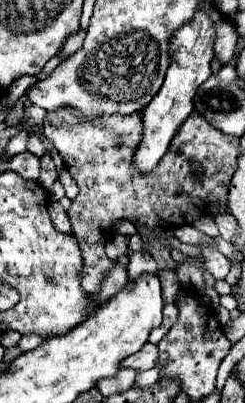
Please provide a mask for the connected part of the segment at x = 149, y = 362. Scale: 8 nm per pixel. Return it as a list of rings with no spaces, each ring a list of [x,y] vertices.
[[[145,344],[139,352],[127,356],[127,360],[123,360],[123,368],[135,368],[135,372],[145,372],[149,368],[153,368],[157,362],[157,346],[155,344]]]

